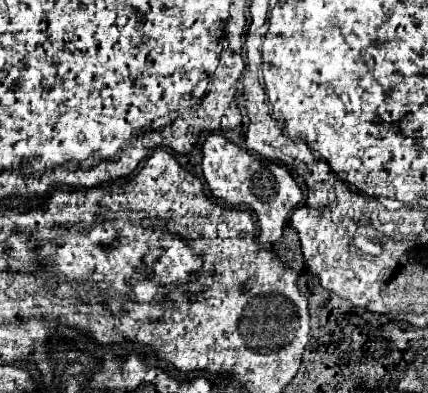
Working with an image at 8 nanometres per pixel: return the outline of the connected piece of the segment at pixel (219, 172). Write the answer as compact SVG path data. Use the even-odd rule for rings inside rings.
M220 133L206 137L202 145L202 169L214 197L234 207L254 209L260 223L260 243L276 243L282 237L284 223L302 199L302 191L288 169L256 159L256 155L250 155L248 151L230 143Z

